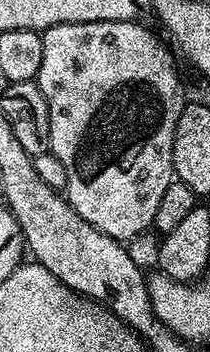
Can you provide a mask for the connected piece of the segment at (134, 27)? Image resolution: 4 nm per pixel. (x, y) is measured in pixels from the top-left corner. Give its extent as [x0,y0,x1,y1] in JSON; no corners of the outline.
[37,21,185,242]

